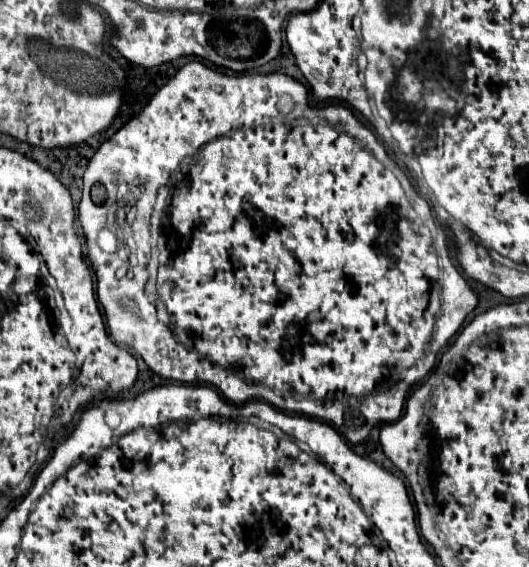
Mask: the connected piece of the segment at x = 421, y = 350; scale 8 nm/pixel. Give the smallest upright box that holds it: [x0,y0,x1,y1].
[78,62,478,444]

